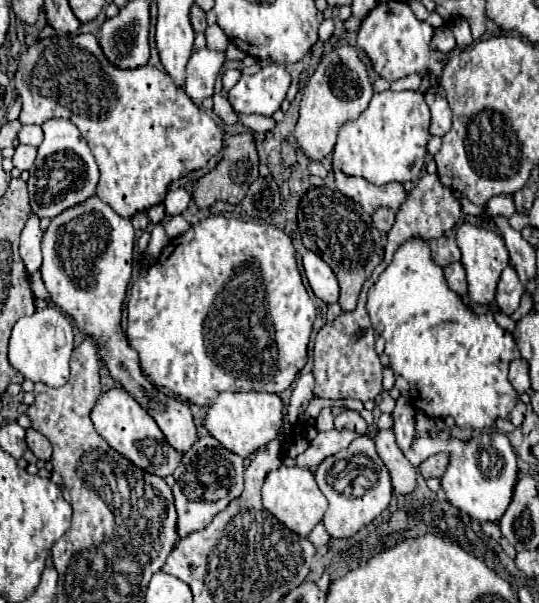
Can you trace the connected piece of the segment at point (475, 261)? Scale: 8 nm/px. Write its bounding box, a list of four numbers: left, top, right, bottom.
[456,224,508,304]

